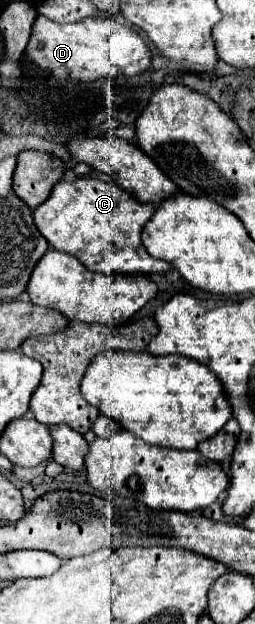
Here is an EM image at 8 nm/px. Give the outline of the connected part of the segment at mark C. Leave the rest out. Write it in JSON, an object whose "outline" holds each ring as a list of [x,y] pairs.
{"outline":[[[77,177],[75,181],[59,181],[49,199],[33,211],[33,219],[53,249],[75,255],[91,271],[153,275],[173,269],[167,261],[151,257],[141,245],[143,223],[147,223],[153,213],[155,207],[151,203],[139,203],[115,183]]]}

